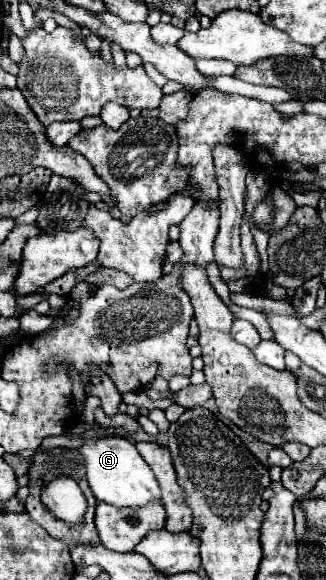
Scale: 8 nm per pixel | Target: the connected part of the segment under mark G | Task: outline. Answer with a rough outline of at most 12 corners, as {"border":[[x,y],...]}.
{"border":[[124,437],[80,447],[98,501],[162,501],[154,471]]}

